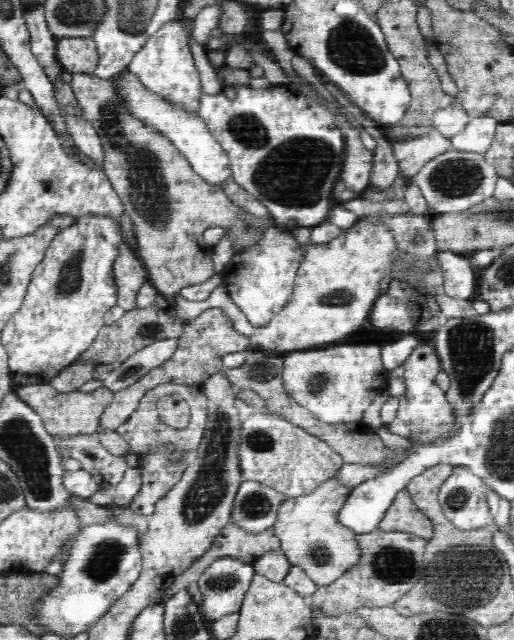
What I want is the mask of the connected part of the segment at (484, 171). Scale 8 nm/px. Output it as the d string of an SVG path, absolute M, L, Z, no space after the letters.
M449 149L447 152L432 158L429 162L426 162L426 165L419 170L413 180L417 183L419 189L421 189L422 195L427 201L432 215L436 215L440 213L463 212L468 208L471 208L471 206L493 197L498 177L495 167L485 160L483 153Z

